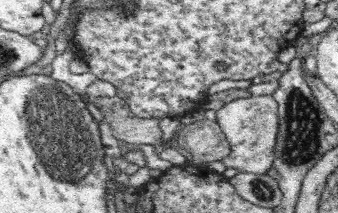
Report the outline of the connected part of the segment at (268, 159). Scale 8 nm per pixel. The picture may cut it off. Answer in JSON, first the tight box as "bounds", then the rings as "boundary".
{"bounds":[216,95,278,174],"boundary":[[[252,95],[226,103],[216,111],[216,122],[227,136],[231,148],[231,153],[222,160],[227,174],[237,171],[267,174],[273,169],[278,134],[278,101],[272,95]]]}

